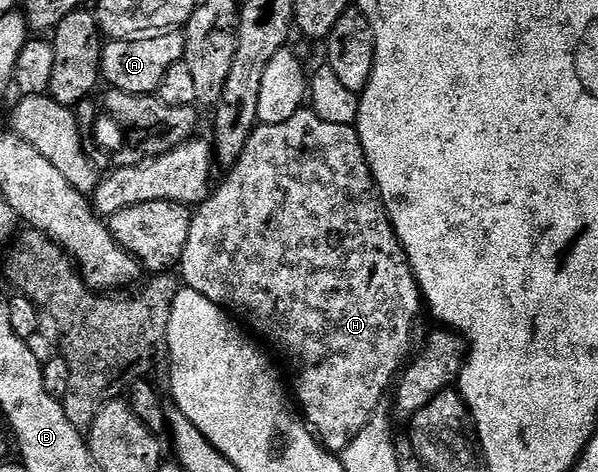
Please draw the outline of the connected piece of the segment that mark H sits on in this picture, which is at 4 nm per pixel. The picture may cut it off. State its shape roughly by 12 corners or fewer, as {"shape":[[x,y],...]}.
{"shape":[[259,124],[185,288],[286,360],[335,455],[418,281],[354,125]]}

